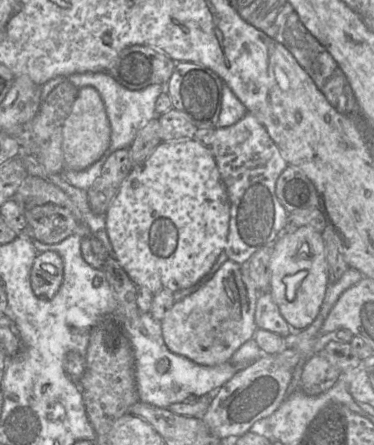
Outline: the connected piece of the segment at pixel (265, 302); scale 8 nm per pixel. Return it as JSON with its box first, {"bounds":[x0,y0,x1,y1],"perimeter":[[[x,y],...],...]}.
{"bounds":[255,290,291,338],"perimeter":[[[269,290],[258,294],[255,322],[257,328],[274,332],[283,338],[291,333],[291,327],[280,314],[279,308],[273,301]]]}

